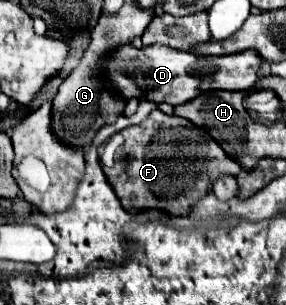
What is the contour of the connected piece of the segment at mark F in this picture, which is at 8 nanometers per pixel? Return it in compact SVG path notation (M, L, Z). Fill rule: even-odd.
M158 108L152 110L142 124L128 126L120 134L124 142L116 150L114 168L104 168L104 174L128 210L158 208L170 214L184 214L198 198L210 192L216 176L238 176L242 170L204 128L190 120L168 116Z

